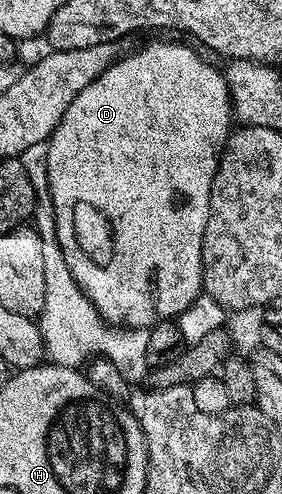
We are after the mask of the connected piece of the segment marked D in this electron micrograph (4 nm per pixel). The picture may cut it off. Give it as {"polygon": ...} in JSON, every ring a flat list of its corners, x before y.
{"polygon":[[153,40,150,44,135,49,130,56,122,55,107,70,103,70,103,74,99,74,99,78,91,82,91,86,79,90,75,102,67,106,67,114,63,114,59,126,47,141,47,180,55,210,59,244,67,258,67,266,71,266,71,272,75,274,75,280,107,324,148,330,162,320,180,317,203,292,201,255,203,234,209,217,209,195,213,175,217,173,219,149,229,139,235,117,224,71,208,64,200,56,202,53,196,47,193,48,188,48,185,44,168,44,165,40]]}

